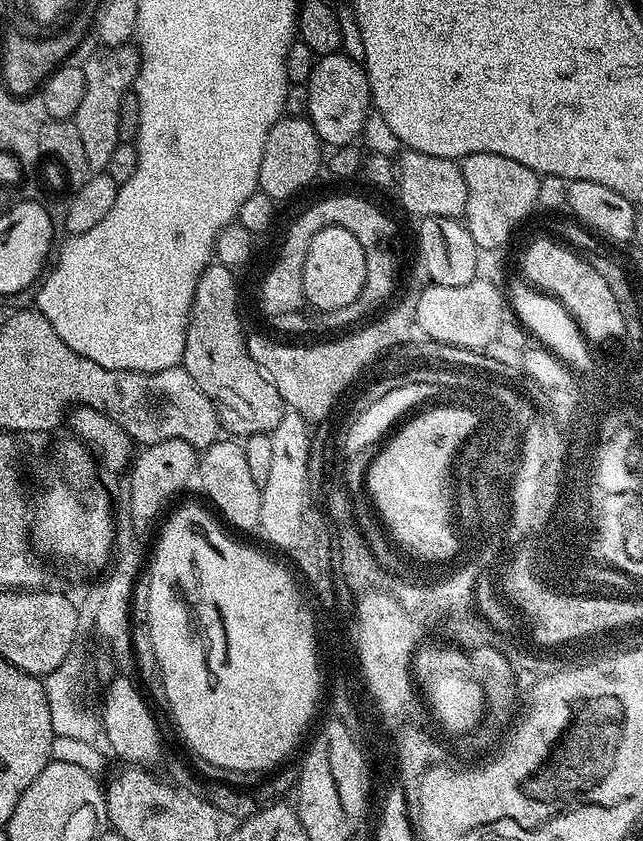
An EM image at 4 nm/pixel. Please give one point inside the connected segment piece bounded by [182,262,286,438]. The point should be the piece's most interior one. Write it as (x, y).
(216, 355)

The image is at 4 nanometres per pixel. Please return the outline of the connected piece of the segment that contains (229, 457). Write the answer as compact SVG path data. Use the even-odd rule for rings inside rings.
M218 438L210 447L201 451L197 461L197 481L211 502L218 508L217 513L240 530L254 530L257 527L261 492L247 467L243 445L232 438Z

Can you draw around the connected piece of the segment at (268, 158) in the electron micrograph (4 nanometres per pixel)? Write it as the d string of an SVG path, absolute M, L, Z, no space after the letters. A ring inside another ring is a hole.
M304 116L281 118L270 130L266 146L262 150L259 191L265 192L274 201L283 202L300 192L316 175L322 172L322 141L314 130L312 121Z

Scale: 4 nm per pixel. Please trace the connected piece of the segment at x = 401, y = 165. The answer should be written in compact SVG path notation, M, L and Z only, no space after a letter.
M401 151L396 164L395 191L400 191L400 204L415 218L433 216L434 218L450 218L460 220L466 210L466 178L462 174L460 164L450 158L434 158L434 154Z

